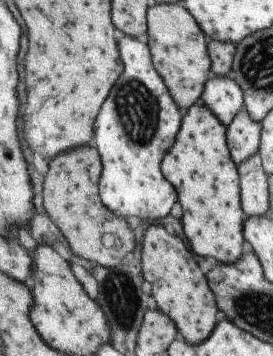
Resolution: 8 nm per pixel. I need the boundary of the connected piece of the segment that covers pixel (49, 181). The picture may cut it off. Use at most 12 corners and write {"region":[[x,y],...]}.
{"region":[[92,146],[57,154],[44,208],[74,254],[115,267],[137,240],[99,195]]}

